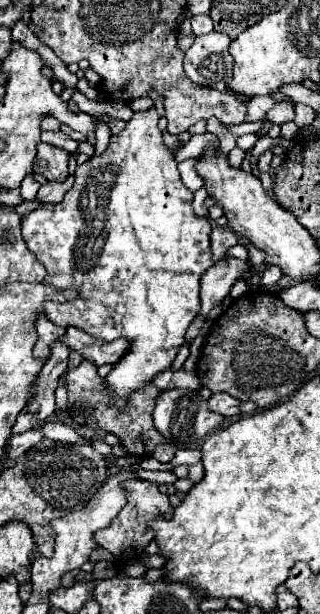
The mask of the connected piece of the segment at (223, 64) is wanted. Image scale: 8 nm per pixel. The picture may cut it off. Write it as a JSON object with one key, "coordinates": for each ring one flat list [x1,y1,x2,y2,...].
{"coordinates":[[221,32,197,36,185,52,185,74,199,86,229,90,233,76,233,56,229,54,231,38]]}

